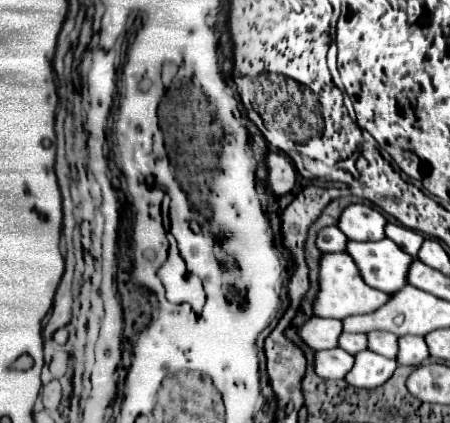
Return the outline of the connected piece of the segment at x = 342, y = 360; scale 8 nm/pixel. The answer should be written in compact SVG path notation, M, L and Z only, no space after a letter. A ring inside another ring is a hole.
M335 347L329 351L315 353L315 371L323 379L345 379L349 369L353 367L355 357L349 355L345 349Z

